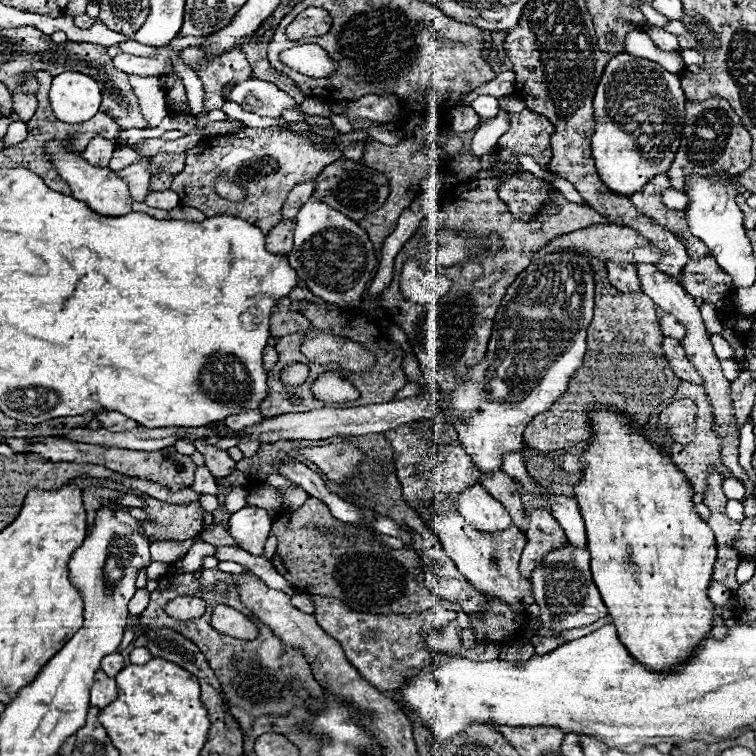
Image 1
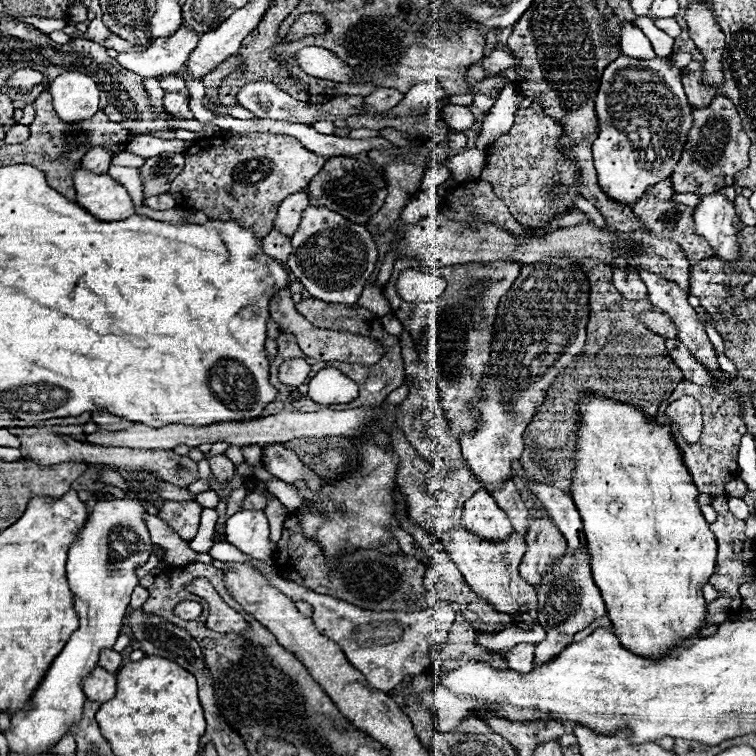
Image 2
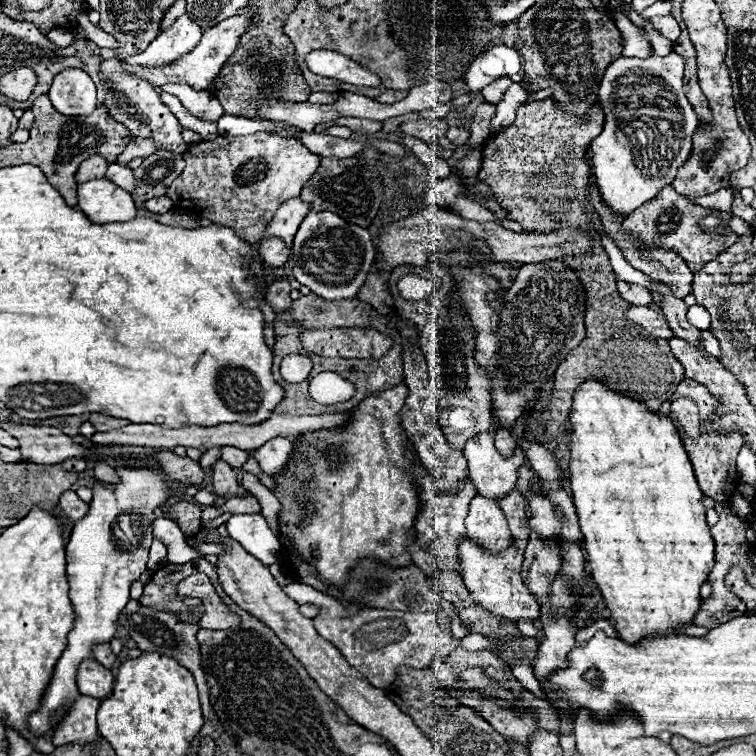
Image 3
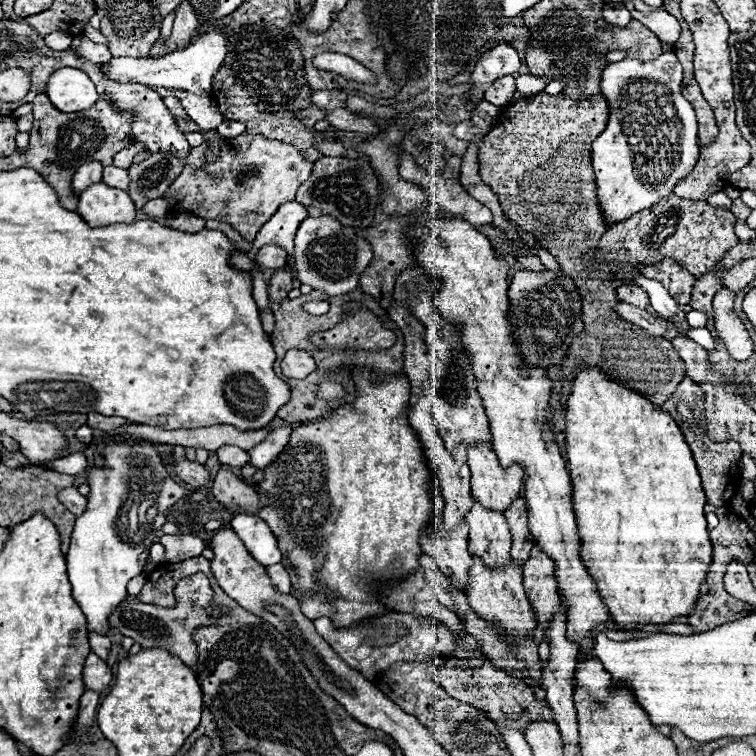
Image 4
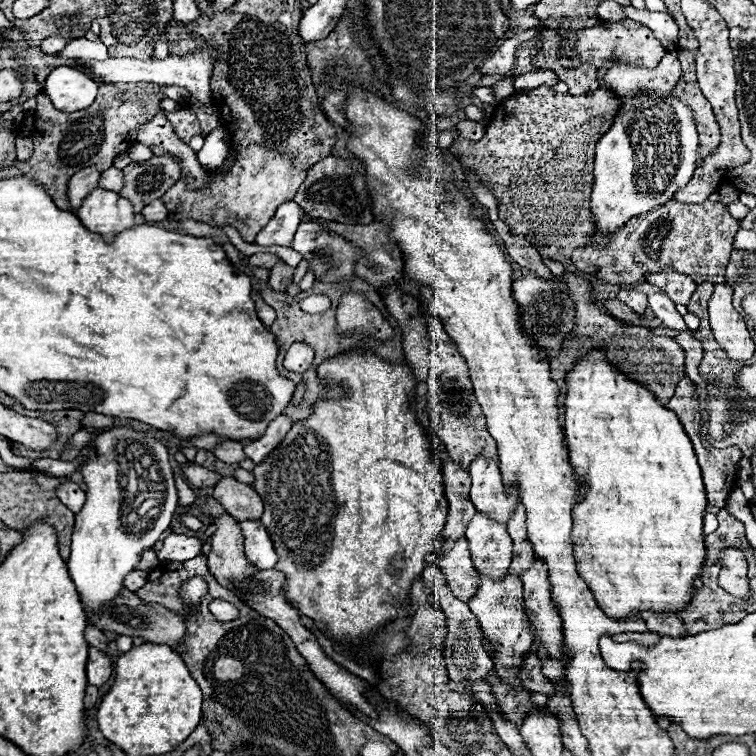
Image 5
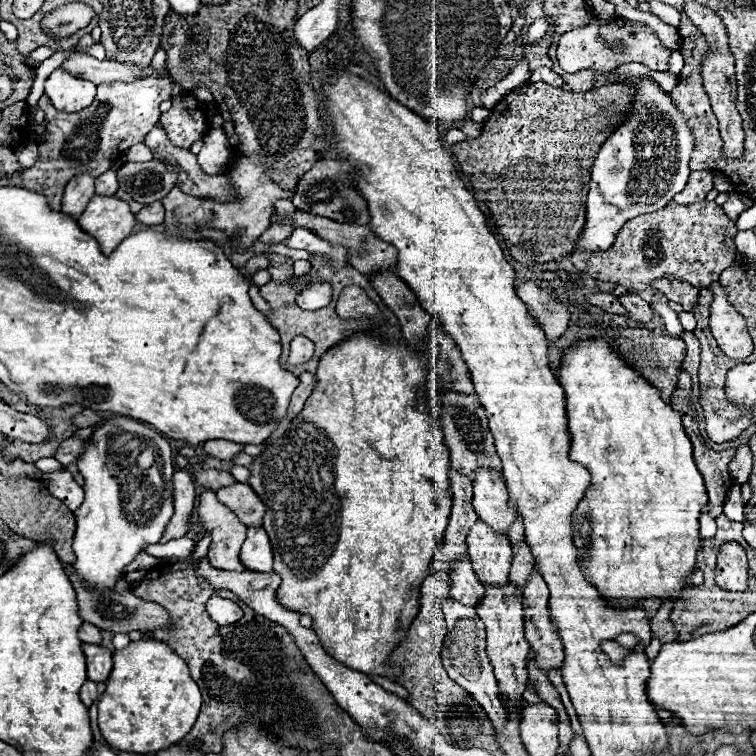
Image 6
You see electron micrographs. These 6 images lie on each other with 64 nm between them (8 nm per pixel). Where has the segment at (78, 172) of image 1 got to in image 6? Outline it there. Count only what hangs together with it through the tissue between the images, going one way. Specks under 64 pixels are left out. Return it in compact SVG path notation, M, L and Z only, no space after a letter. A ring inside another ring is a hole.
M94 196L78 218L78 224L86 234L94 236L102 252L110 256L110 252L130 236L136 220L126 202L116 200L114 196Z

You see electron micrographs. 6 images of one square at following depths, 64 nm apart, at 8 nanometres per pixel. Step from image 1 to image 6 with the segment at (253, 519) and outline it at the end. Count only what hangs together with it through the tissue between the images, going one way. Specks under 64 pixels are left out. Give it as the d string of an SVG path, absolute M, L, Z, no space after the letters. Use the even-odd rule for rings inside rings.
M248 528L246 542L242 544L240 558L250 572L270 572L272 570L272 546L264 528Z

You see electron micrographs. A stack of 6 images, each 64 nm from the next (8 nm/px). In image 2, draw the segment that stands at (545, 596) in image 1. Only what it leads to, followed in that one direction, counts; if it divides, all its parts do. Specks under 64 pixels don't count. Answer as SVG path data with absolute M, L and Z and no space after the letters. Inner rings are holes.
M584 550L566 552L552 572L542 578L542 586L538 588L538 624L546 630L546 638L536 644L534 664L548 664L562 652L562 648L572 644L572 636L586 626L590 626L596 618L606 616L606 604L600 596L598 586L590 574L590 556Z

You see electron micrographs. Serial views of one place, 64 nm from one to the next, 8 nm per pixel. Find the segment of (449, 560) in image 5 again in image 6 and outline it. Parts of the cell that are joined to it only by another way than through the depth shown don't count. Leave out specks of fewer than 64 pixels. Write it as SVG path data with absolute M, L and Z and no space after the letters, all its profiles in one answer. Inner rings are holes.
M468 556L460 562L456 562L456 570L452 572L450 598L458 600L460 604L466 604L466 606L474 608L474 604L478 600L482 600L484 594L486 594L486 588L476 580Z

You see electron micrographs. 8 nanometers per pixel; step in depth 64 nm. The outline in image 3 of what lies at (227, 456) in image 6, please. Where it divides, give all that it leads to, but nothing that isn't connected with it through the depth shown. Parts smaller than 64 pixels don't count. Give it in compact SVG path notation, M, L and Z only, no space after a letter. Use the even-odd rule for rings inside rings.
M224 446L220 452L222 452L220 458L226 460L226 464L230 464L234 468L242 468L244 462L248 460L248 452L244 452L240 448L234 448L234 446Z

